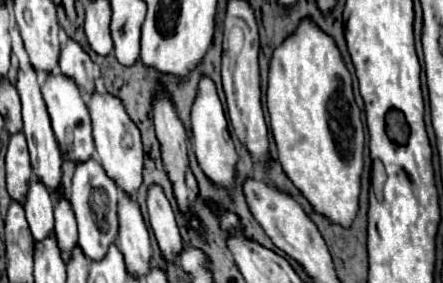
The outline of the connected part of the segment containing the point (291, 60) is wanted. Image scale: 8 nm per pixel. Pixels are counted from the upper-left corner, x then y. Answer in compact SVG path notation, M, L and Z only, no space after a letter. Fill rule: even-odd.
M309 16L289 34L269 60L267 110L279 162L293 184L329 220L351 226L359 210L363 170L363 124L353 96L353 80L335 40Z

